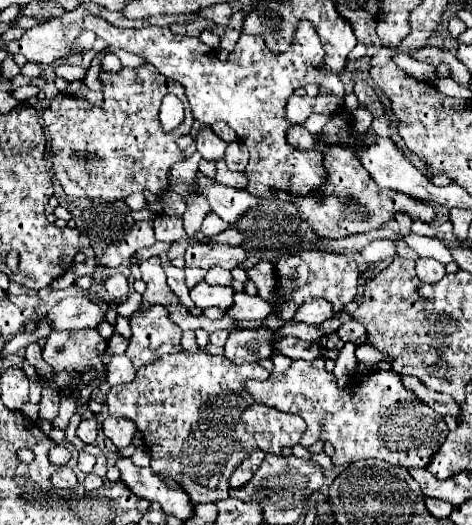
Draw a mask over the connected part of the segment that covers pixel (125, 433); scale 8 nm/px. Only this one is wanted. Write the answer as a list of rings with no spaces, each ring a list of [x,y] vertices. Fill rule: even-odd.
[[[108,416],[102,423],[102,430],[116,444],[116,448],[124,448],[132,442],[136,434],[136,424],[128,418]]]

